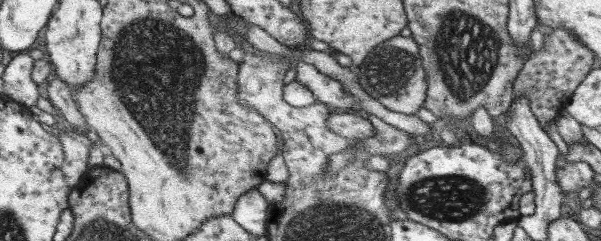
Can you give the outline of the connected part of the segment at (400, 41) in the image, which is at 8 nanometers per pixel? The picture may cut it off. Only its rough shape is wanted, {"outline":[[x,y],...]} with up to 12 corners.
{"outline":[[413,37],[374,49],[359,83],[387,109],[424,107],[427,71]]}

